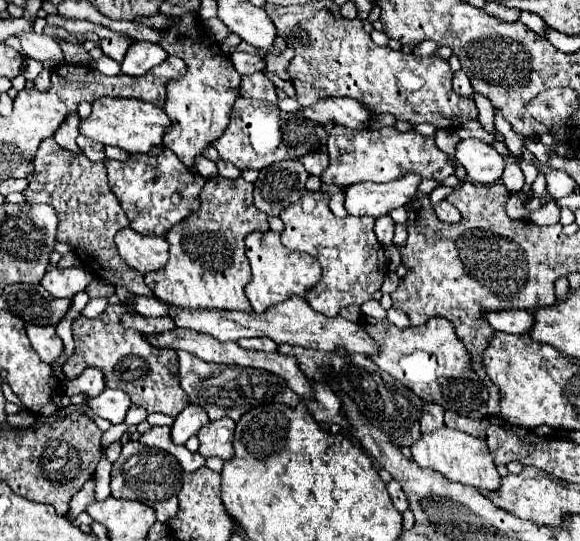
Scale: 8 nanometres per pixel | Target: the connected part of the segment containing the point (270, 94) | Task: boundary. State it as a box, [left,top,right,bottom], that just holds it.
[239,72,277,106]

